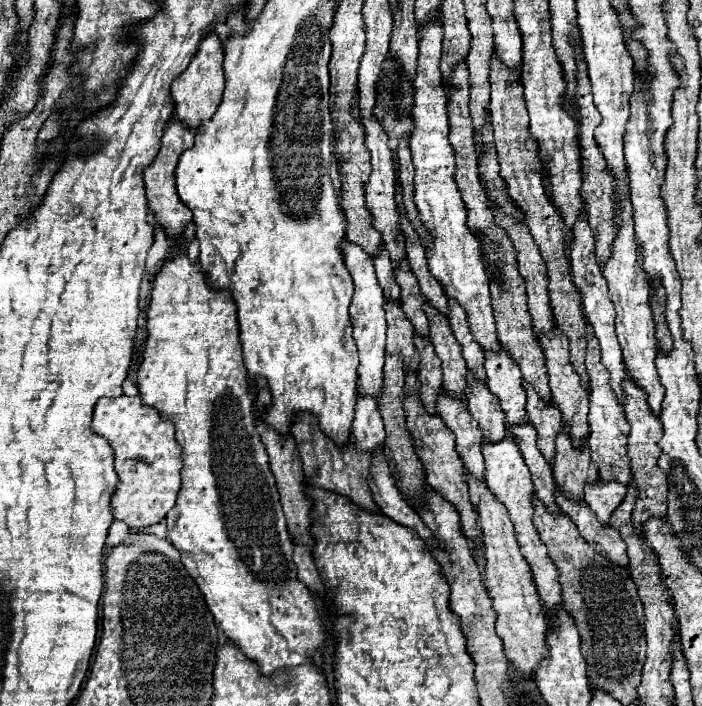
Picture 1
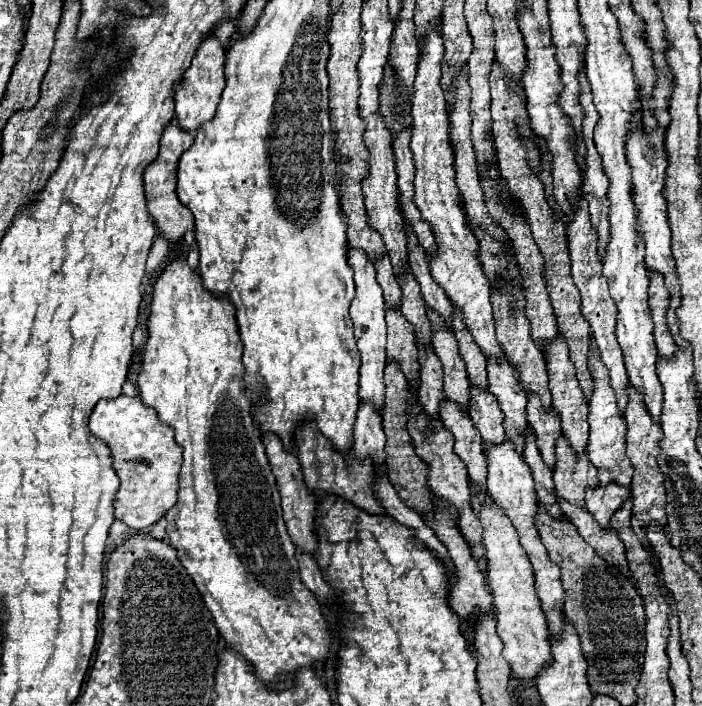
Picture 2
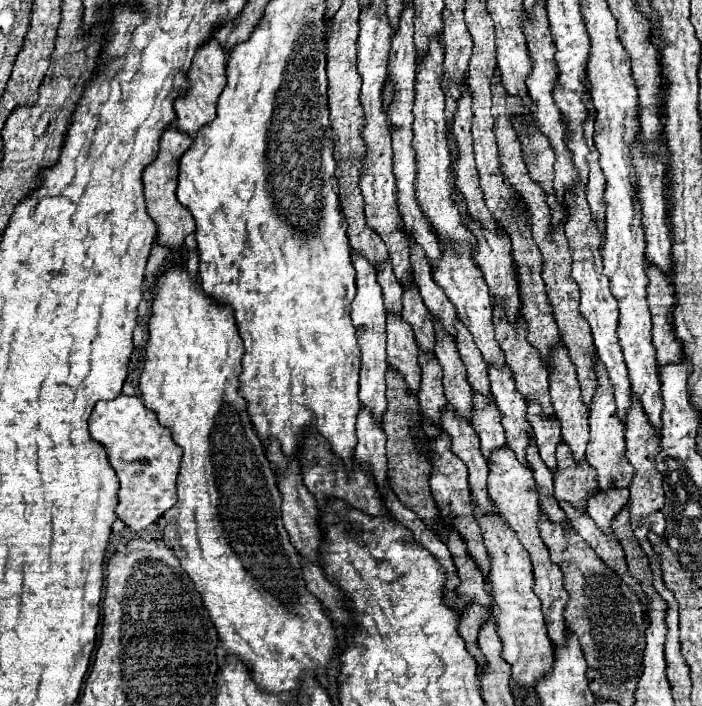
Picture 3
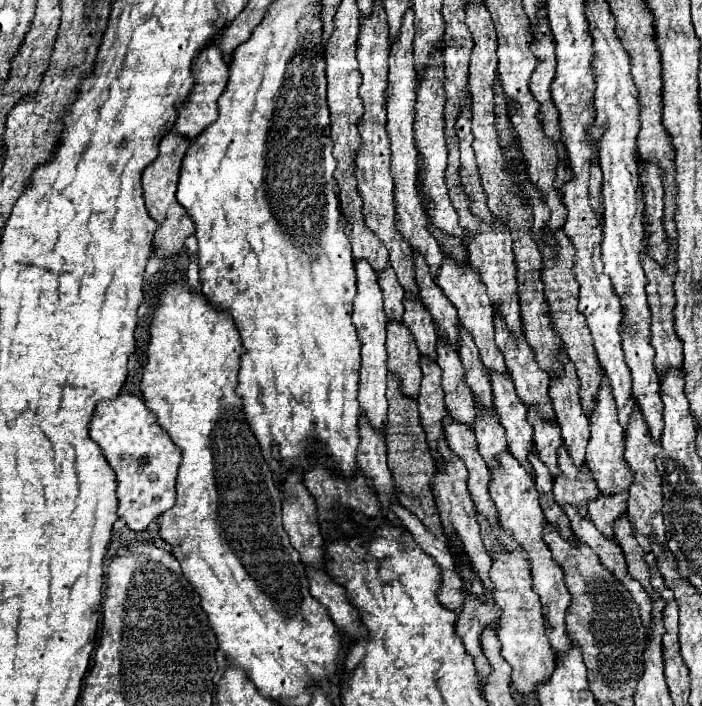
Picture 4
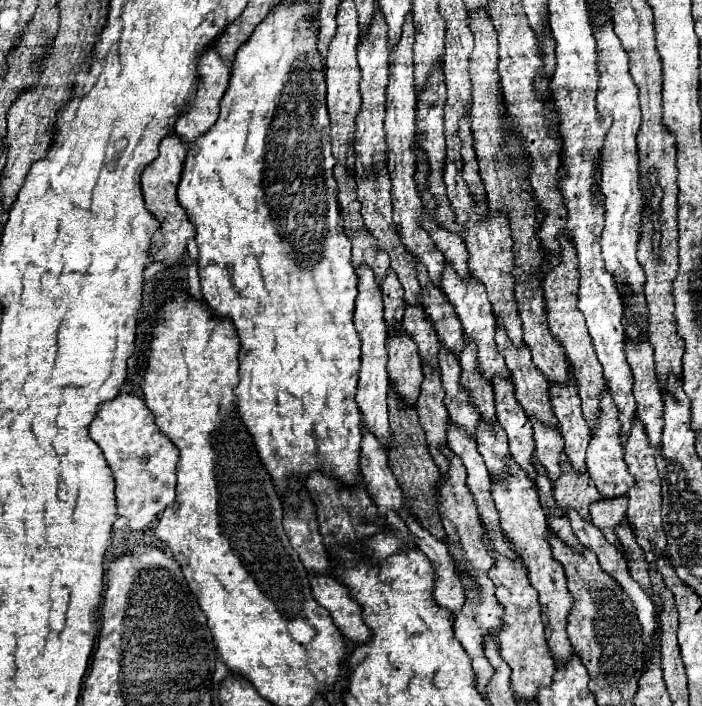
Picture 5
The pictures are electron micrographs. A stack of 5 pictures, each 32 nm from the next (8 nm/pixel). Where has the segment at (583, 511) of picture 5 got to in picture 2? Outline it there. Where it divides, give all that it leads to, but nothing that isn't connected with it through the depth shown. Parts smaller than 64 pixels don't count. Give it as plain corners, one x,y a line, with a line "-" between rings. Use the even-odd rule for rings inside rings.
560,438
556,442
556,468
554,468
554,484
556,484
556,496
568,500
574,506
584,508
584,494
588,488
598,486
596,468
588,464
586,454
576,456
572,454
570,444

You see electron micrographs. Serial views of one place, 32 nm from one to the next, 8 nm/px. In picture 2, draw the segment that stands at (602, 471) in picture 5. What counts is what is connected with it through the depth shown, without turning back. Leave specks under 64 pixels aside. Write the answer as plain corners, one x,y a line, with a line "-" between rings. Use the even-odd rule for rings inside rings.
592,340
590,344
590,372
594,376
594,394
590,400
590,414
588,414
588,424
590,424
590,440
588,440
588,460
596,466
598,470
598,480
600,486
608,484
618,484
618,486
628,486
634,474
634,468
630,460
626,458
626,422
618,412
616,398
610,386
610,376
608,370
604,368
600,360
600,352

